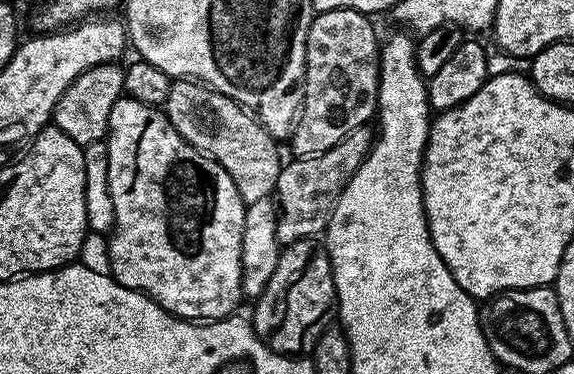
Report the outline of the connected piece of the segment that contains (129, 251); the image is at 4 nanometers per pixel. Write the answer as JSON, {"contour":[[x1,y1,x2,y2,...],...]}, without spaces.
{"contour":[[122,98,111,106,111,118,109,119,109,193,111,202,115,206,115,222,109,236,109,249,111,250,111,275,123,286,127,286,136,292,142,292,144,296,150,296,159,307,167,310,173,316,179,316,183,320,194,322,212,322,223,320,227,316,234,315,238,311,237,303,243,300,241,295,241,251,243,250,243,226,245,225,245,209,247,207,241,199,239,190,235,190,235,182,223,166,219,166,210,156,203,155,197,148,192,148,171,126,171,122,165,117,160,107,144,104,138,100]]}

